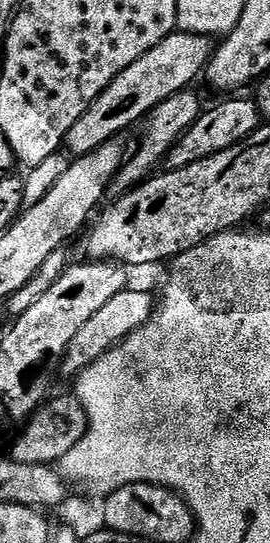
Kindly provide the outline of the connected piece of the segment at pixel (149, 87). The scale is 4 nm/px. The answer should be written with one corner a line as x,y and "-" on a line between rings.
175,31
167,35
143,59
135,59
127,71
115,75
111,84
102,91
79,115
79,120
73,124
71,131
67,131
64,148
74,158
87,155
103,143
114,140
124,129
129,129
133,124
144,122
152,114
159,103
163,103
171,95
186,92
189,85
196,77
200,78
210,59
213,58
215,41
212,36
203,33
182,33

